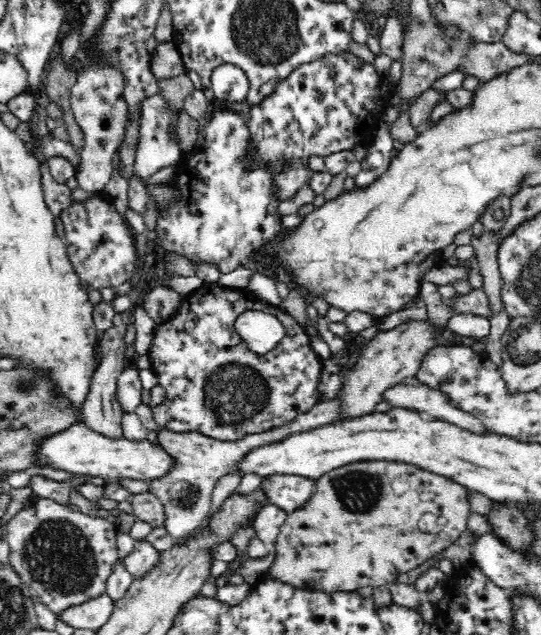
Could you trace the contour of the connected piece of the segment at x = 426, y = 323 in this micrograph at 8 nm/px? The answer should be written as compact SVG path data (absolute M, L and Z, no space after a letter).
M408 320L408 322L402 322L402 324L383 333L375 334L374 338L366 342L357 367L352 370L343 370L343 379L346 380L346 394L344 394L342 417L349 419L373 413L375 407L383 401L382 394L388 388L406 380L415 380L422 369L427 354L440 346L436 338L440 336L440 332L444 332L446 329L451 329L454 332L449 321L445 327L439 328L432 320Z

